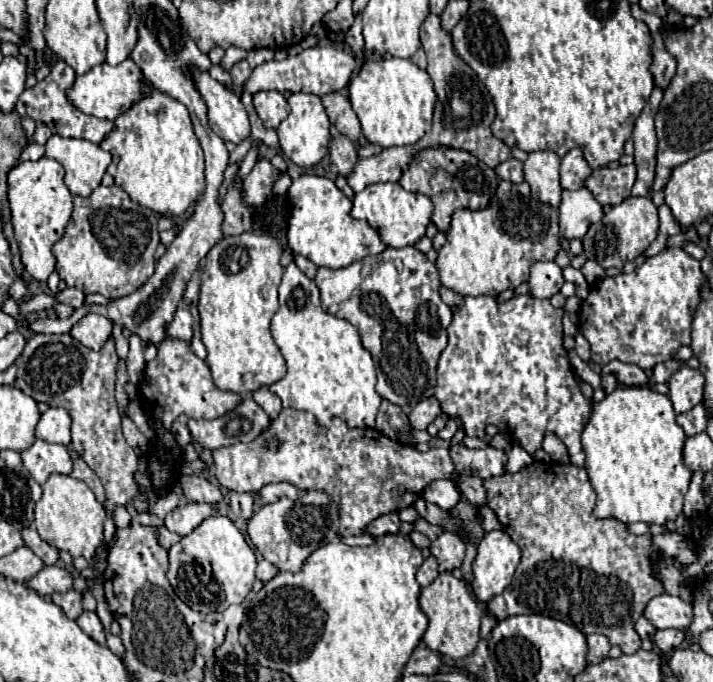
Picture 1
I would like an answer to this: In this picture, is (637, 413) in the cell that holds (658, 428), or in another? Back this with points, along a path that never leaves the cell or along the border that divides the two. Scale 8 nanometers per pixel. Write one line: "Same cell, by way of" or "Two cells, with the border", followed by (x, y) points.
Same cell, by way of (645, 424)

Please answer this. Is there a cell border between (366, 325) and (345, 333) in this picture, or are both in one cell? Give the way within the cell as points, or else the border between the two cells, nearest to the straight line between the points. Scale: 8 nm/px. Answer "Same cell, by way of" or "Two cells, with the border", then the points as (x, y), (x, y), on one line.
Two cells, with the border (314, 279), (320, 291), (322, 308), (336, 318), (347, 320), (360, 333), (362, 346), (372, 355), (377, 370), (375, 389), (383, 400)

